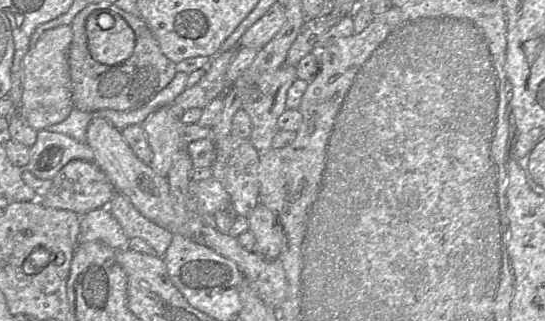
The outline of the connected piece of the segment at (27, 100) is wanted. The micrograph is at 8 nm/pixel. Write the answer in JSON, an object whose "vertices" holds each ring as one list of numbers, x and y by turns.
{"vertices":[[61,25,46,30,24,55,20,112,36,131,62,122,74,108,68,58,71,40,71,25]]}

